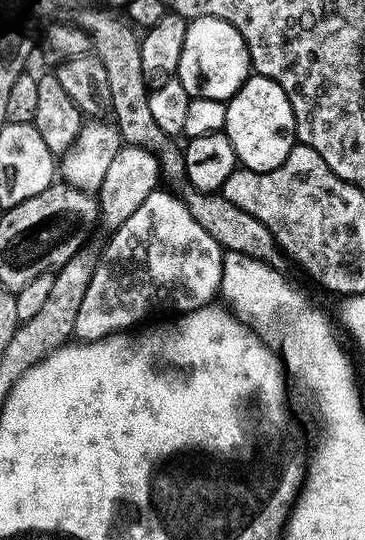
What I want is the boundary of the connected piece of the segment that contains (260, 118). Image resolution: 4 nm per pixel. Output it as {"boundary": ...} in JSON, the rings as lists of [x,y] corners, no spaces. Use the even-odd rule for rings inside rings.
{"boundary":[[[248,76],[247,82],[226,102],[225,132],[233,143],[236,162],[244,169],[258,173],[273,171],[285,163],[289,151],[297,143],[293,107],[277,83],[268,77]]]}

